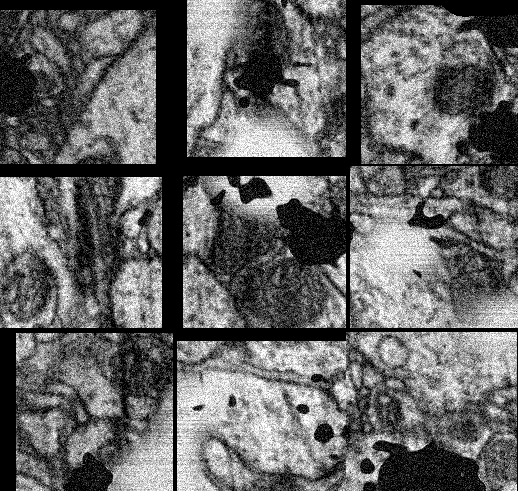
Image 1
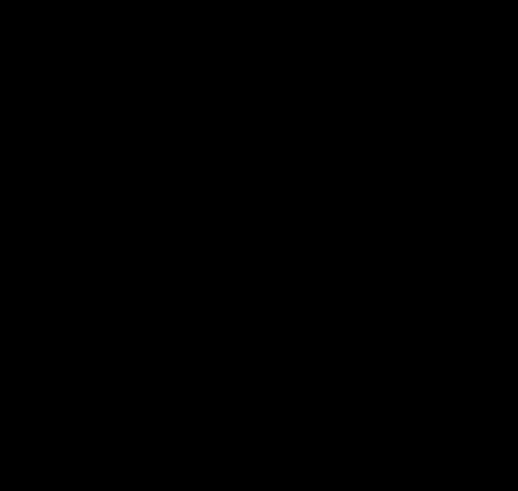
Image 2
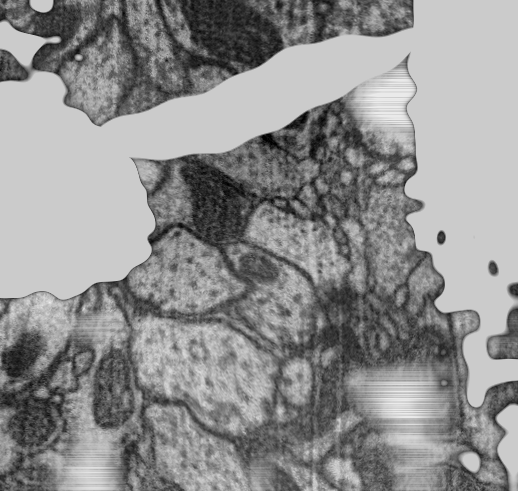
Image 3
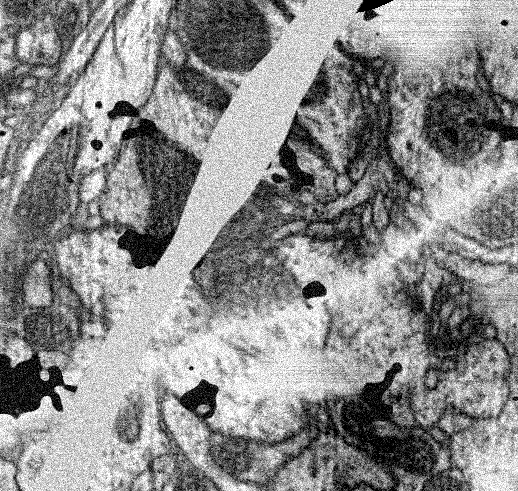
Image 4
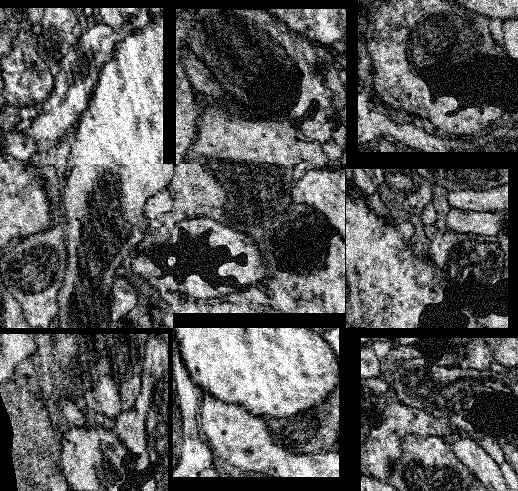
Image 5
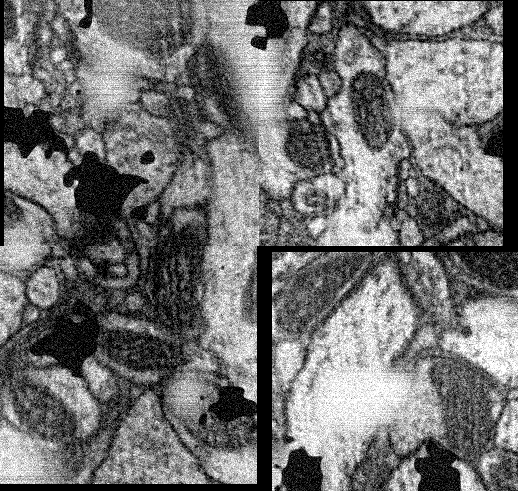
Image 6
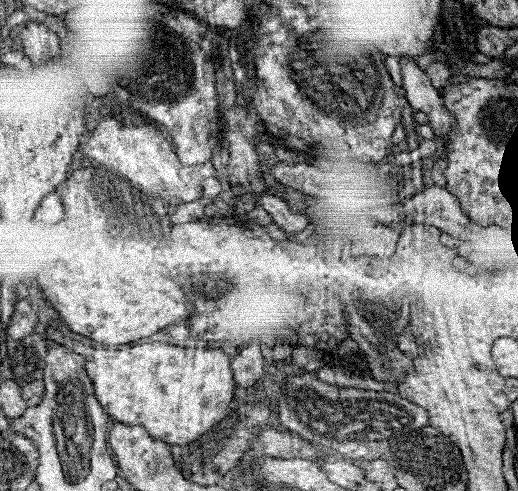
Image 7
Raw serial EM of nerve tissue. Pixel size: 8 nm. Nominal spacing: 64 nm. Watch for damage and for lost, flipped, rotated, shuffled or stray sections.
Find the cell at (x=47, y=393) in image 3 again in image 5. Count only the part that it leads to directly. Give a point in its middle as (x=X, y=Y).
(x=74, y=414)

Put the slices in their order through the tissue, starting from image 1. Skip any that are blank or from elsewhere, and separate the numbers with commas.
1, 4, 5, 7, 6, 3

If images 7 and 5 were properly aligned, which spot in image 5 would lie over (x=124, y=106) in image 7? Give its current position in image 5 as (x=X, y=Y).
(x=233, y=100)

